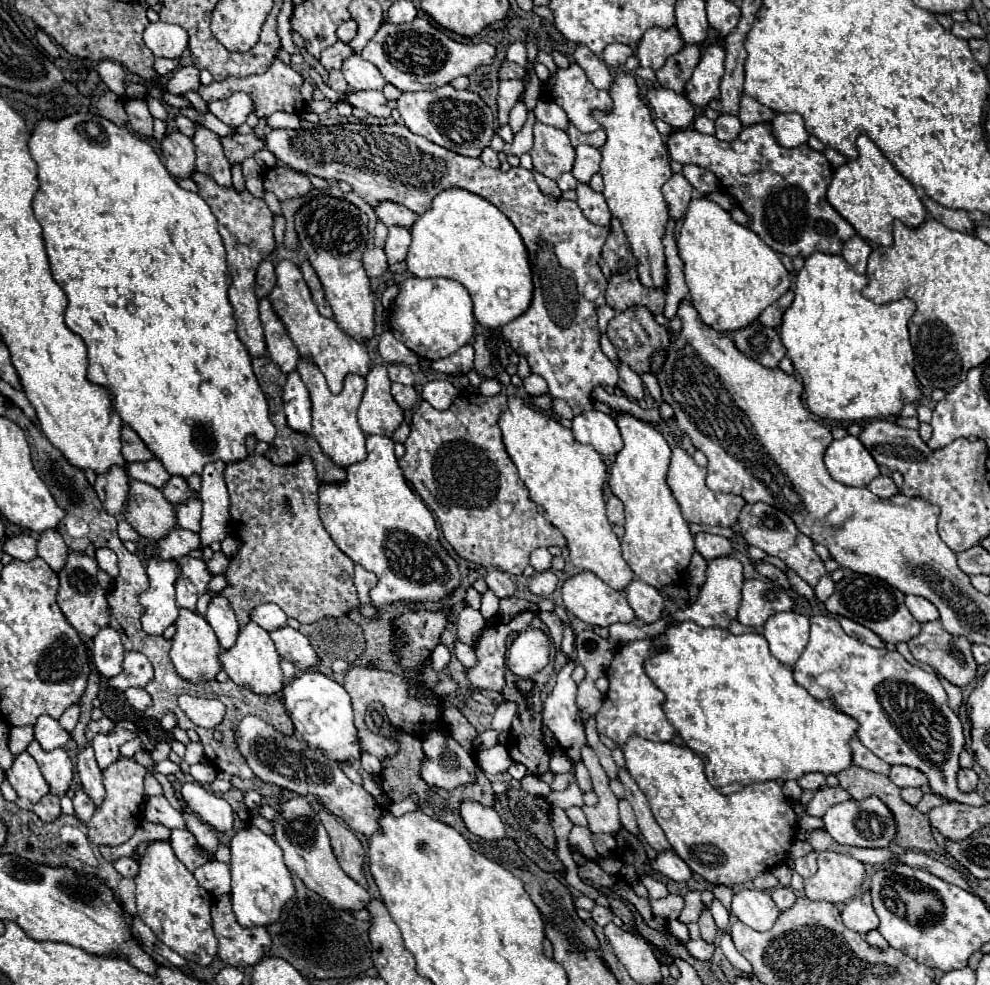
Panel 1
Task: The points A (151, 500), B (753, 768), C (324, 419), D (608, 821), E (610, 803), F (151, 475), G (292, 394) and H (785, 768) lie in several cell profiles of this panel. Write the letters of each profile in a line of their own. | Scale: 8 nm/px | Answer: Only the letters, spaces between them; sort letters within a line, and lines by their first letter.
A
B H
C
D E
F
G

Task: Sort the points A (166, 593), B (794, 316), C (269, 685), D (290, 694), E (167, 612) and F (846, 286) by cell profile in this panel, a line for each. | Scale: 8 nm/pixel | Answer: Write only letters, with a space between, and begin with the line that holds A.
A E
B F
C
D

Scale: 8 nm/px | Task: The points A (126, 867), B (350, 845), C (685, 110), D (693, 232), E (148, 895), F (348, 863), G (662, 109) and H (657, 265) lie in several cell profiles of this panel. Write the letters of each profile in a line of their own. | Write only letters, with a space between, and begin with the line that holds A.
A
B F
C G
D
E
H

